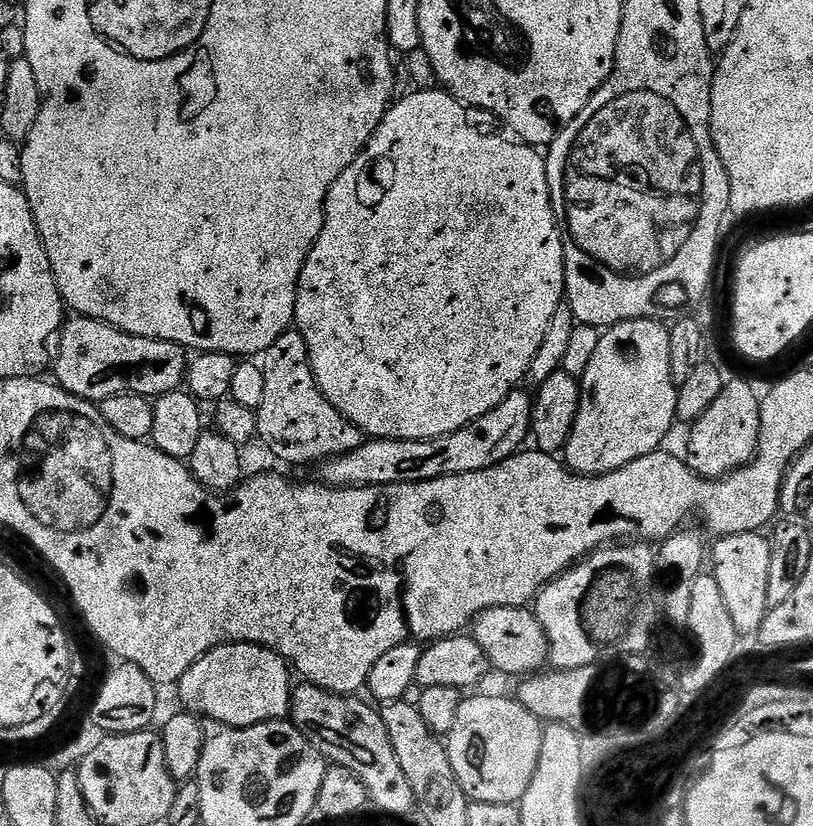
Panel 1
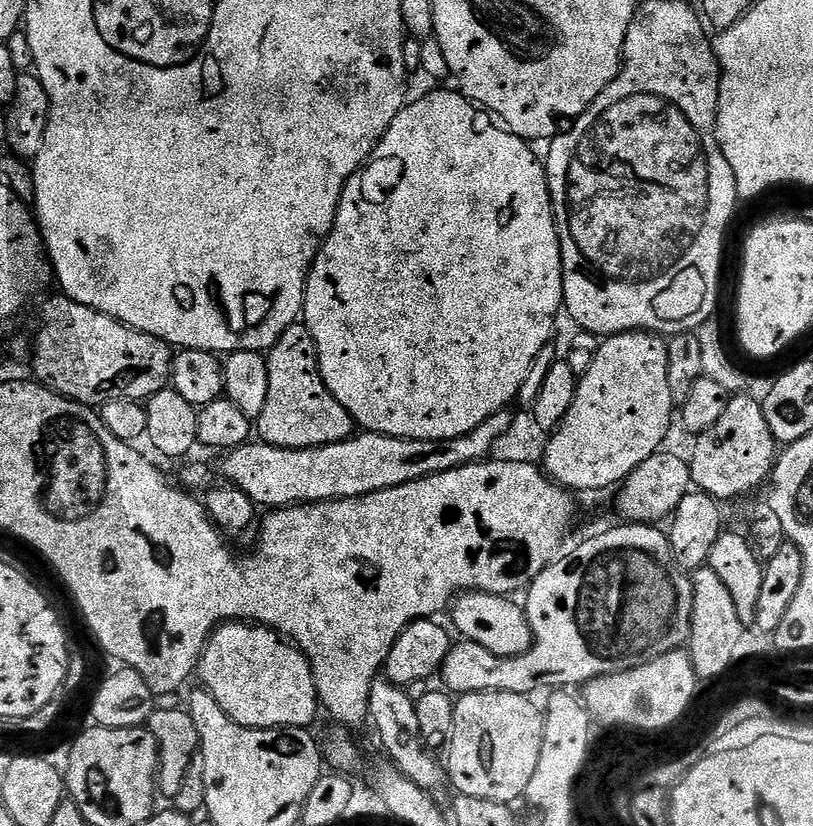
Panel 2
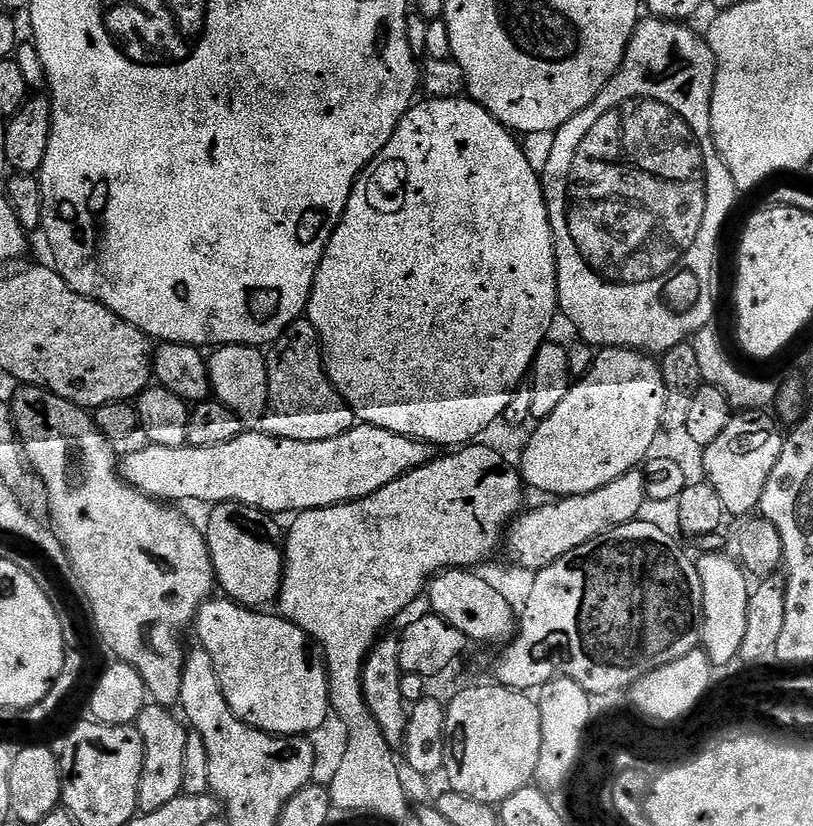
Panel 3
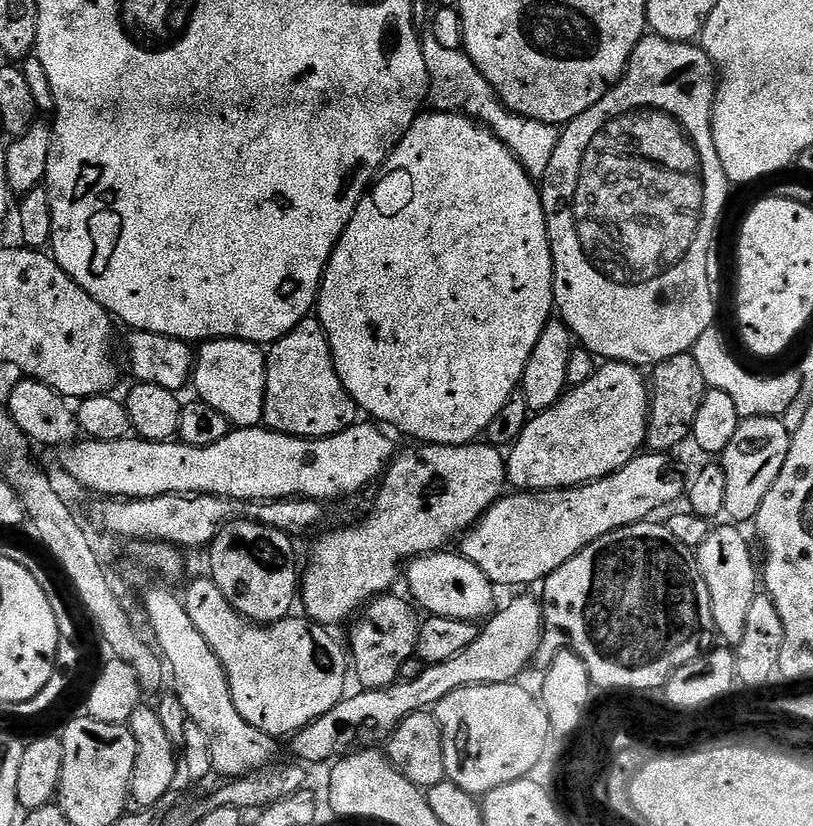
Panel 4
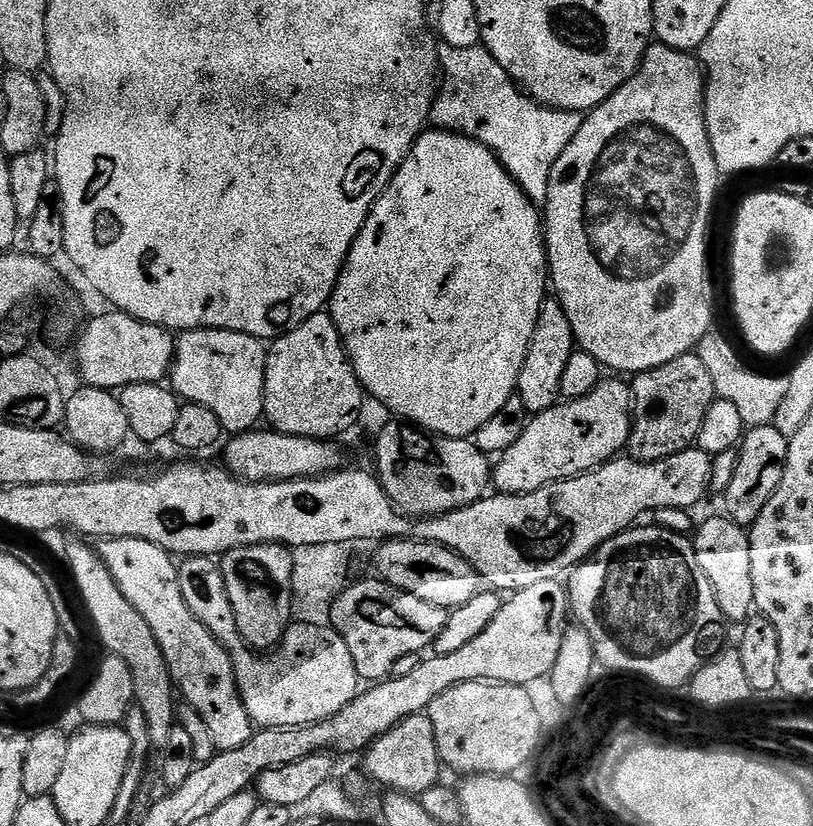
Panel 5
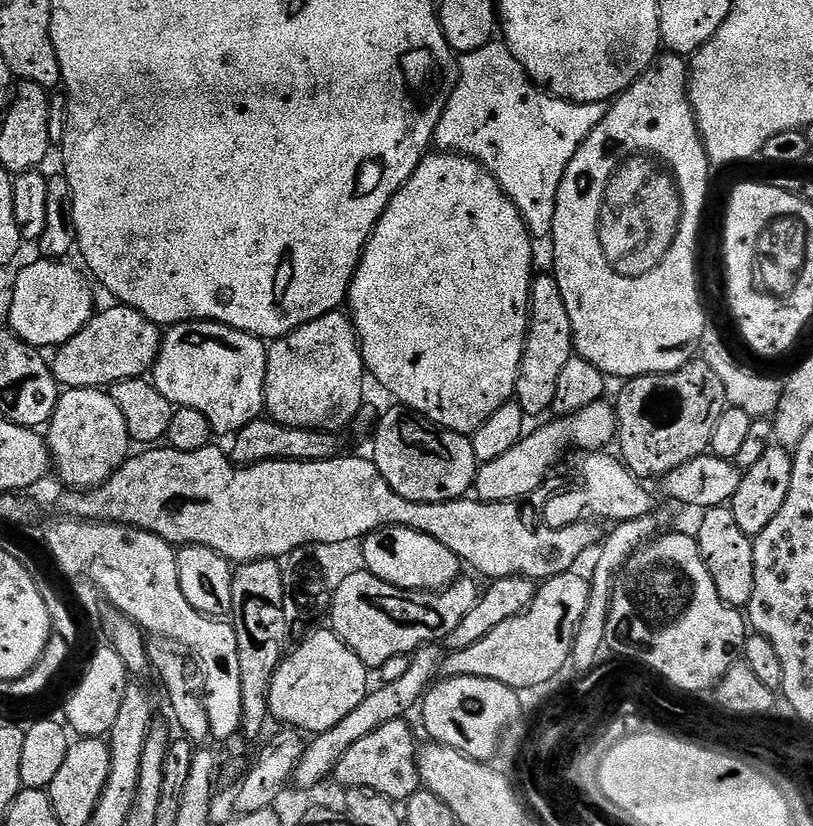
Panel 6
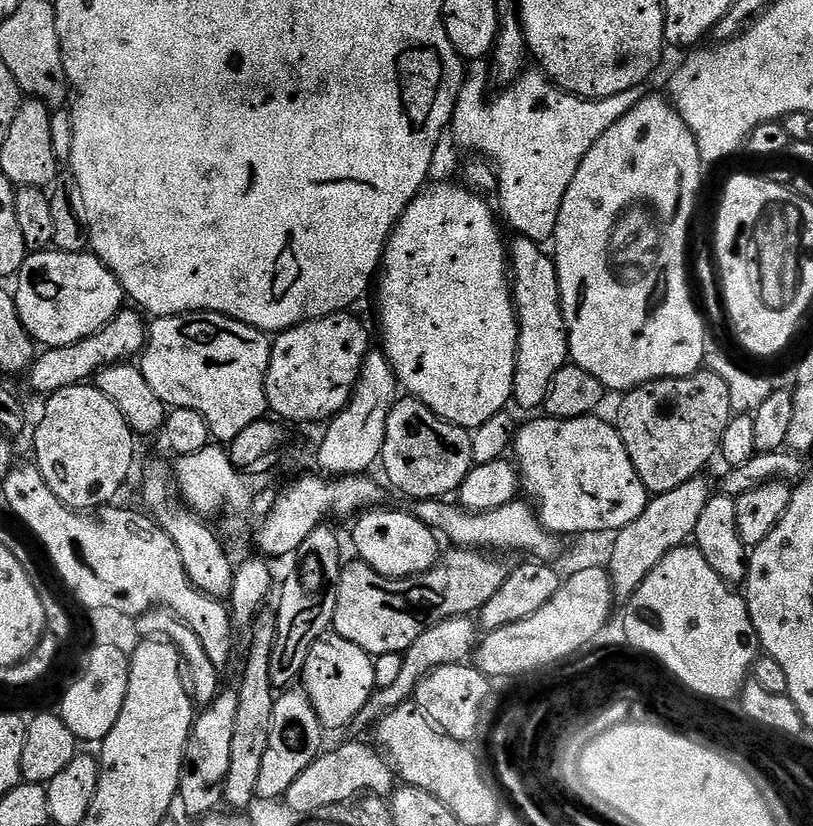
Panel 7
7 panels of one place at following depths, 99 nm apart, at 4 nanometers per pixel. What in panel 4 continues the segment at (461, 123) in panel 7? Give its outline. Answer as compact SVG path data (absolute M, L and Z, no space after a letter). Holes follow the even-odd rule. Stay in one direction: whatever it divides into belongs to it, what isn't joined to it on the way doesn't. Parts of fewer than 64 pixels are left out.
M430 34L421 39L420 45L428 63L427 103L437 112L459 112L460 115L469 116L471 120L483 124L508 147L514 158L518 158L520 165L533 180L543 181L550 166L550 158L554 158L554 146L558 146L560 141L561 129L557 125L538 122L505 108L496 99L496 94L486 82L482 70L474 66L467 52L450 50Z

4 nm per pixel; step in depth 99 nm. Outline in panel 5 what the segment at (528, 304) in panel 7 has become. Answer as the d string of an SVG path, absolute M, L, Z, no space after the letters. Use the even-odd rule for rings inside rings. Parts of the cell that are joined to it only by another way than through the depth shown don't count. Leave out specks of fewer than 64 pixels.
M545 299L538 314L538 326L534 330L526 362L522 366L522 374L516 383L516 391L522 398L522 406L526 406L530 414L545 412L561 403L562 374L566 370L566 362L570 362L570 354L576 347L577 342L572 333L570 318L566 318L566 310L562 310L559 300Z

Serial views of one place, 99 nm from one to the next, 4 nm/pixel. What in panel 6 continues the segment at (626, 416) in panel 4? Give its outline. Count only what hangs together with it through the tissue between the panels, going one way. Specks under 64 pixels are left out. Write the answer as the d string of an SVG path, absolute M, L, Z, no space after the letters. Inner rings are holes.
M601 402L594 406L586 406L586 410L578 410L578 414L552 418L549 424L527 433L524 439L514 446L514 450L502 454L502 458L494 458L494 462L486 462L476 469L474 496L485 504L501 504L507 500L517 502L528 498L544 484L548 471L567 454L571 448L580 448L581 453L598 452L607 449L608 443L616 440L616 409L611 403Z

